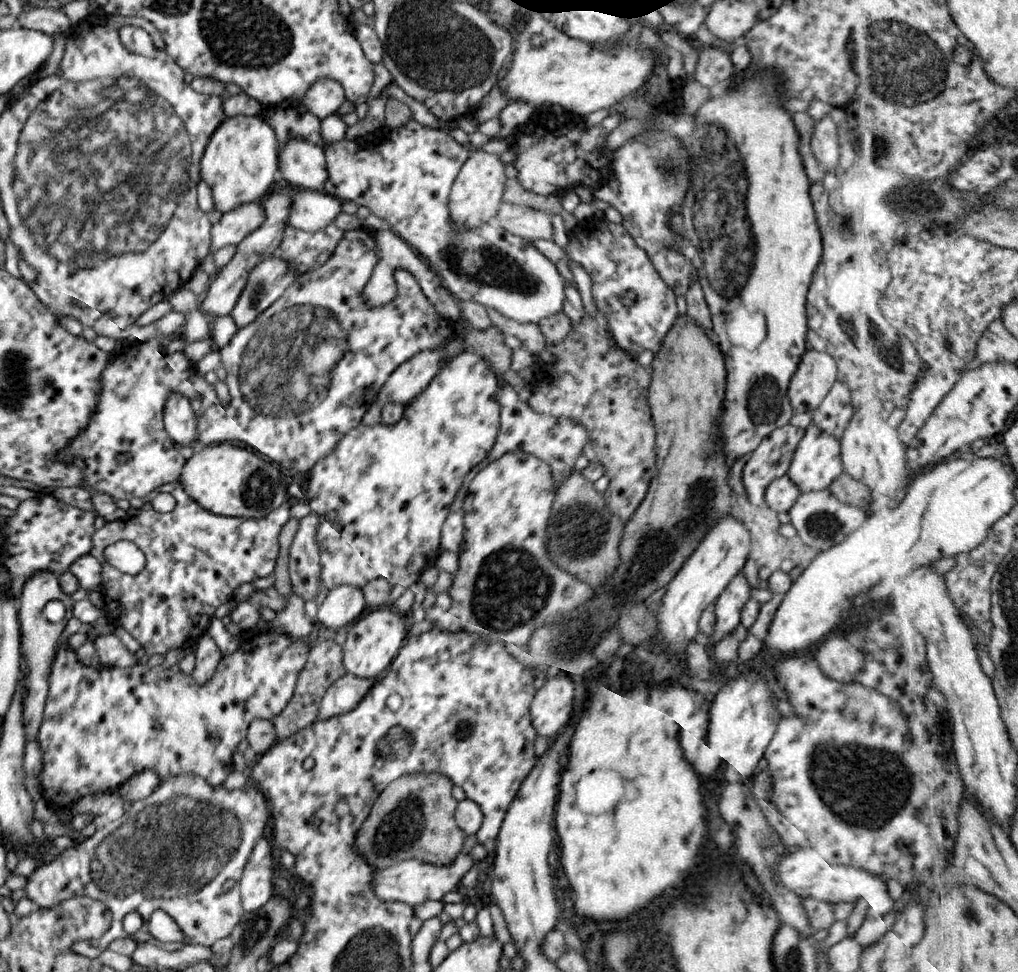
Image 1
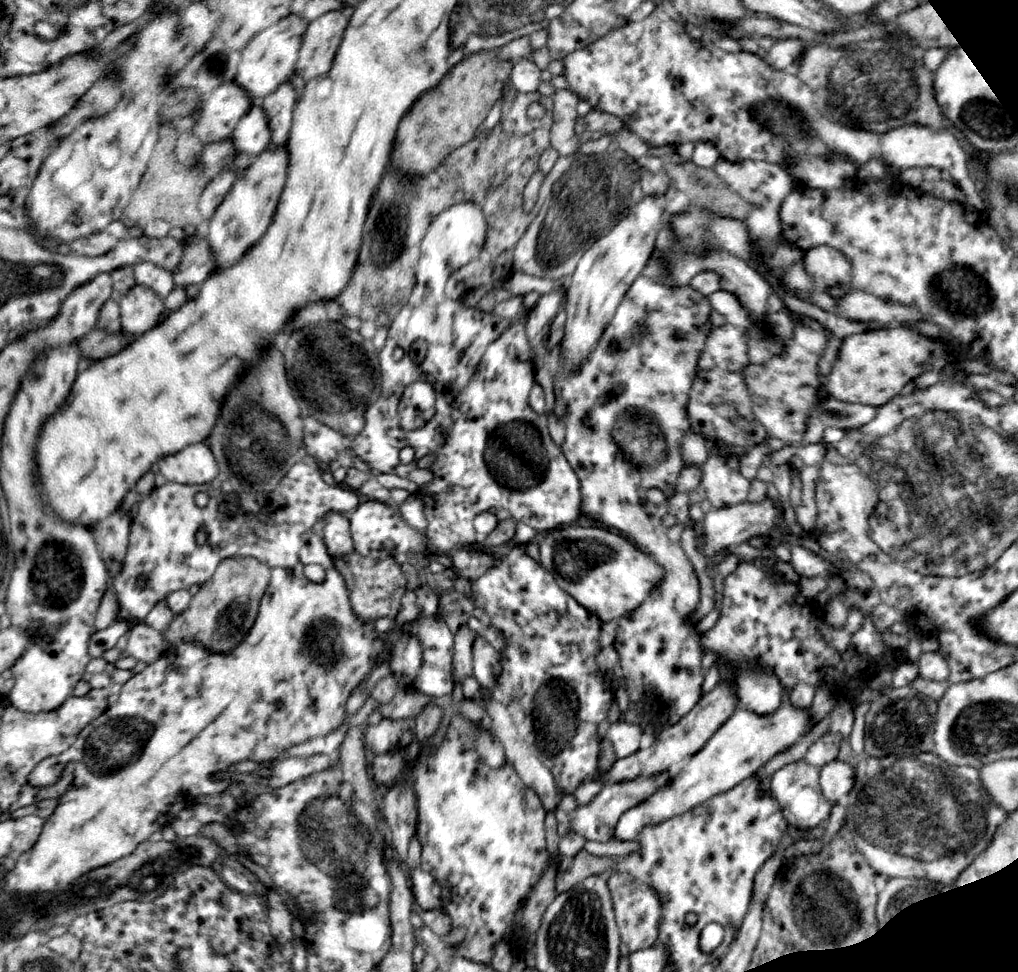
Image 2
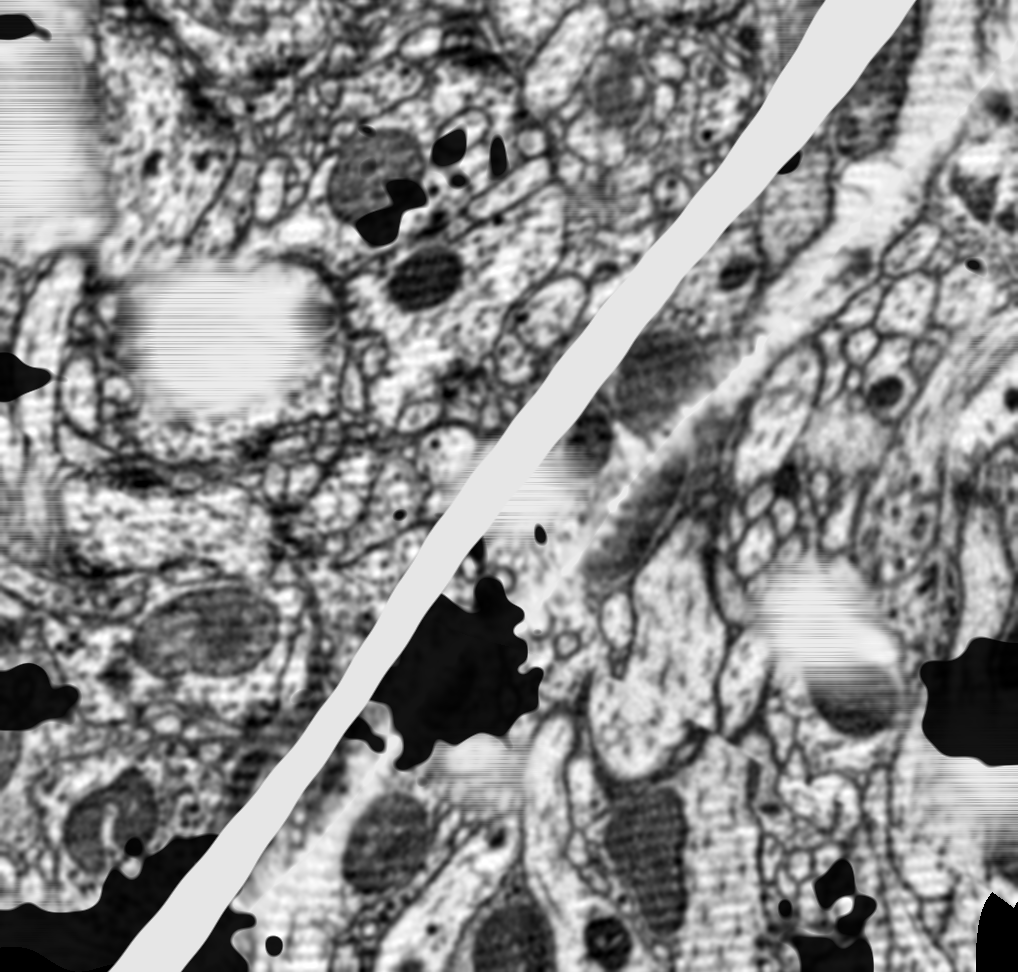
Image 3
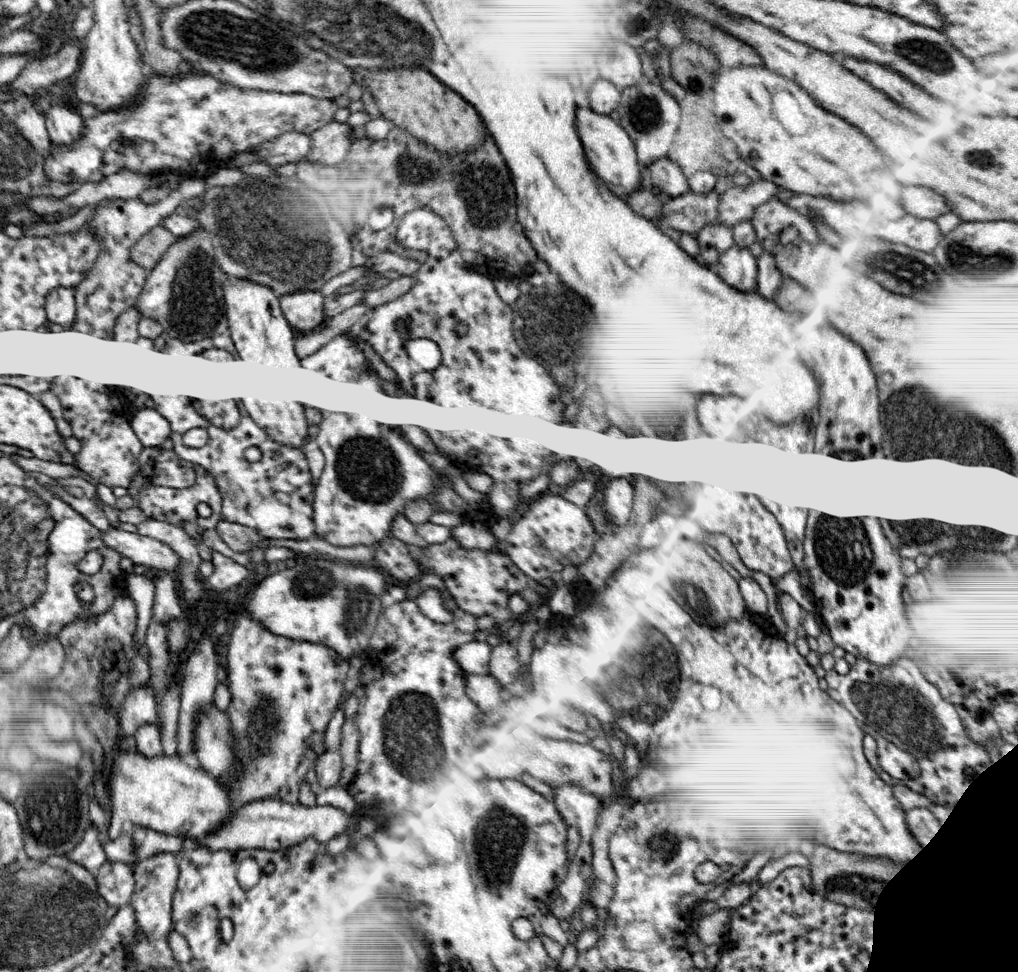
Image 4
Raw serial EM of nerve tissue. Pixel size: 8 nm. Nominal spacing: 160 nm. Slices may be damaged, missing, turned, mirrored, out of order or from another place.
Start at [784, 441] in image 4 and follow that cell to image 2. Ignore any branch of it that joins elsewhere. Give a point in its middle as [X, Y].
[112, 540]

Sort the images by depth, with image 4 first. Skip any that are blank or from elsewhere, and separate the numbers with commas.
4, 2, 3, 1

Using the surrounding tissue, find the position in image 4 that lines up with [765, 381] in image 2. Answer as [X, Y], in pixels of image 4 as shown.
[126, 444]

